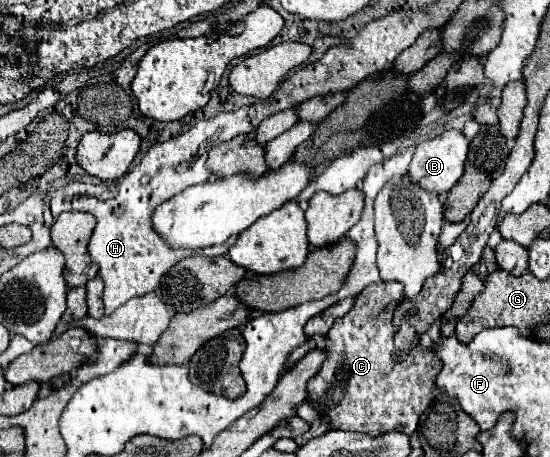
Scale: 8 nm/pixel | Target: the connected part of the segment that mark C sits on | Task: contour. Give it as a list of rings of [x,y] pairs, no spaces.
[[[377,282],[367,286],[357,298],[351,312],[347,312],[343,318],[335,320],[327,334],[327,350],[329,356],[323,362],[319,374],[309,380],[309,402],[313,408],[325,416],[333,428],[351,430],[351,432],[367,432],[373,436],[379,436],[383,432],[389,432],[393,428],[403,428],[407,434],[413,434],[417,428],[417,422],[421,414],[427,410],[433,398],[433,378],[439,374],[439,358],[429,352],[423,346],[417,346],[409,354],[401,354],[399,358],[393,356],[393,310],[403,300],[403,284],[399,282]]]

